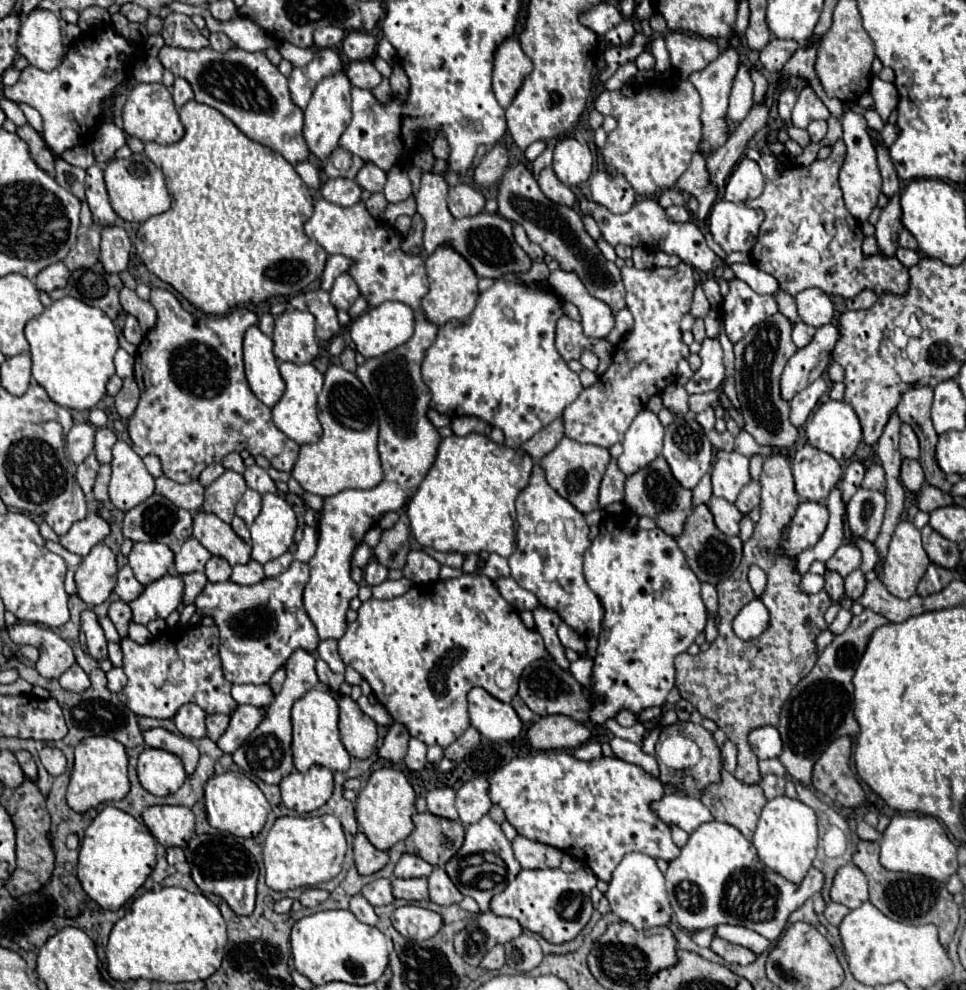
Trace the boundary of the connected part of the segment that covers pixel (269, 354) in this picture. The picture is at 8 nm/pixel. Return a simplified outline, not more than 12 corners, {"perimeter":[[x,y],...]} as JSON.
{"perimeter":[[249,327],[243,357],[251,391],[263,405],[281,399],[271,337]]}

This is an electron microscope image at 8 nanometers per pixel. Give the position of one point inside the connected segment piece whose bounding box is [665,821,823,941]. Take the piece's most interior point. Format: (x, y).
(718, 878)

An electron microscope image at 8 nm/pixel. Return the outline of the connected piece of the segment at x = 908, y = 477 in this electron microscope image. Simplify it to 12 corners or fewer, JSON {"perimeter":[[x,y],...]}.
{"perimeter":[[917,461],[901,463],[901,483],[909,491],[925,483]]}

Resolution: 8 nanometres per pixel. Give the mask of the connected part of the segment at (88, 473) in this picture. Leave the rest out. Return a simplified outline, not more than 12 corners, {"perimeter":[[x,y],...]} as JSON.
{"perimeter":[[93,453],[77,467],[77,482],[93,499],[99,461]]}

